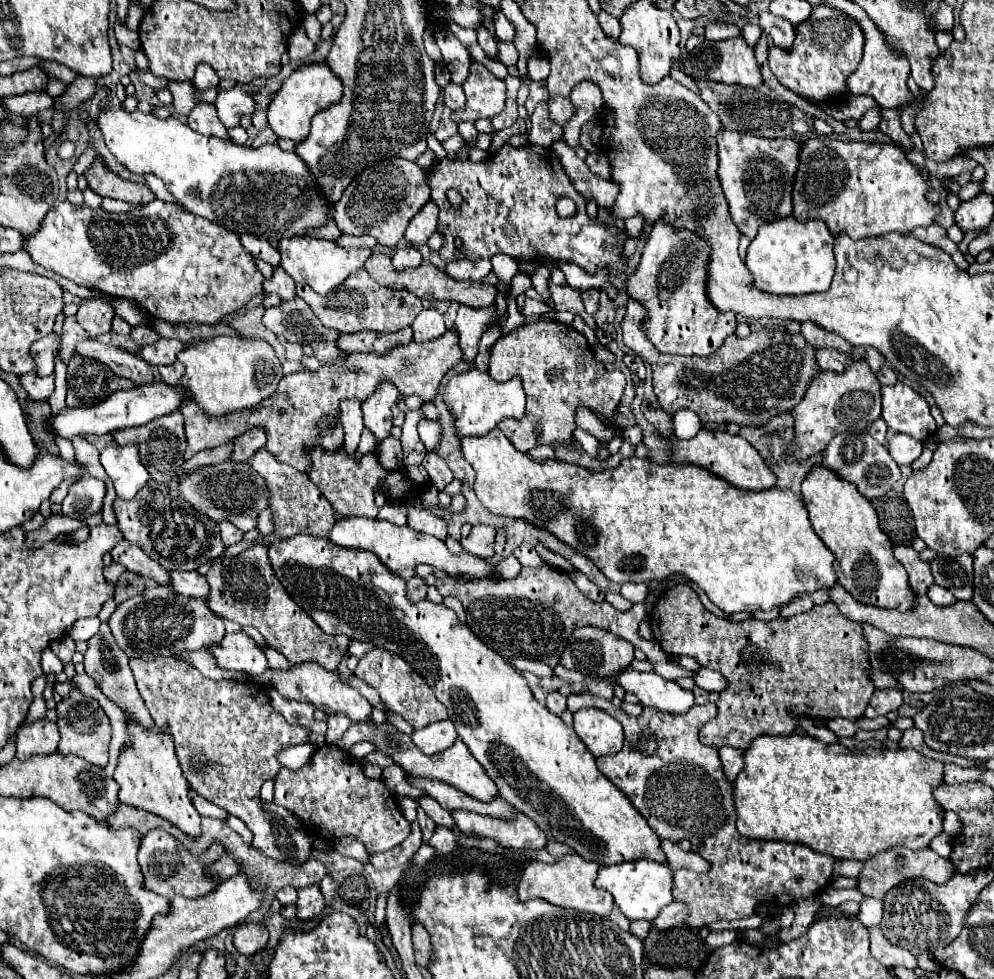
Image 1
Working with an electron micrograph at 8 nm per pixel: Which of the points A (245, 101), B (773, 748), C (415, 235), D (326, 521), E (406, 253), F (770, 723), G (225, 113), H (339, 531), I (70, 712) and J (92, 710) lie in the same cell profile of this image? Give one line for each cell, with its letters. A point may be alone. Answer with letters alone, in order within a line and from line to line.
A G
B
C
D
E
F
H
I J

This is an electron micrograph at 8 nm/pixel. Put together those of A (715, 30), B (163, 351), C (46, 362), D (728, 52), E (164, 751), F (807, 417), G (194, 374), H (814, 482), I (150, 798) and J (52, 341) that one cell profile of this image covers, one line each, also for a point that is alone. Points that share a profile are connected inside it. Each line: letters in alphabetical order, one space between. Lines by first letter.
A
B
C J
D
E I
F
G
H

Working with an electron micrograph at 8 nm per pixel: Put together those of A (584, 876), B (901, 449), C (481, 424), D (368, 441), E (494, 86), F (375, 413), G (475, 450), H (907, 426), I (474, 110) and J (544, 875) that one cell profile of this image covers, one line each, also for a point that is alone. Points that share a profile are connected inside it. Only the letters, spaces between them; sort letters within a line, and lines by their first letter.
A J
B
C
D
E I
F
G
H

